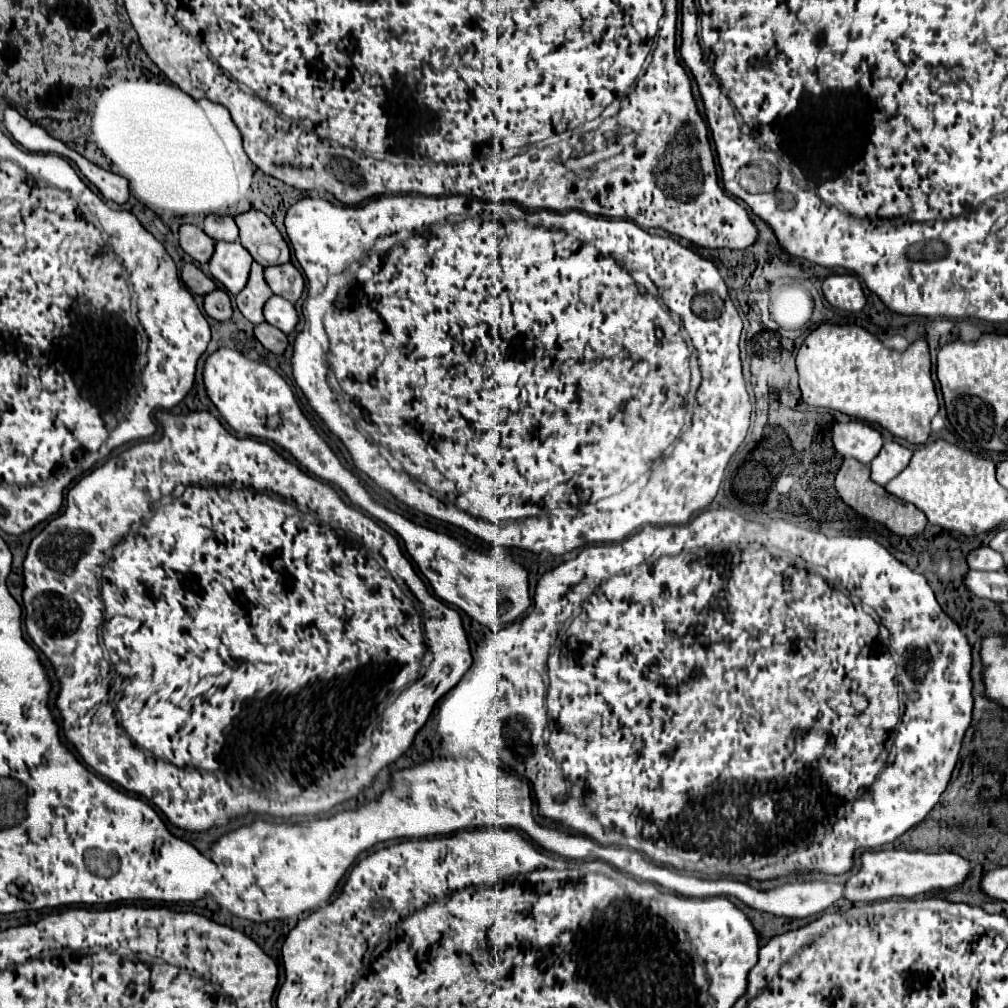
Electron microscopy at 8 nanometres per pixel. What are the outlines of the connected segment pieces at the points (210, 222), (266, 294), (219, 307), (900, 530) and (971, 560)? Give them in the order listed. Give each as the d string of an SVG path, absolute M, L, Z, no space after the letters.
M210 214L204 220L204 232L214 240L224 240L224 242L236 242L238 240L238 226L236 226L234 218L230 218L230 216Z
M252 264L250 280L248 286L236 294L236 304L240 312L252 322L252 324L262 324L264 322L264 304L272 298L270 286L264 282L264 268Z
M214 290L214 292L206 294L204 296L204 310L214 320L220 320L220 322L230 320L232 318L232 302L230 302L230 296L224 290Z
M846 458L842 462L842 466L840 466L838 474L836 474L836 490L838 490L840 498L848 506L852 506L858 514L868 516L868 518L884 524L888 530L892 530L892 532L896 532L900 536L920 534L924 530L926 522L928 522L926 516L924 516L924 512L920 512L916 506L912 506L912 504L908 504L908 502L904 502L904 500L888 494L884 486L872 482L868 466L862 464L862 462L858 462L858 460L854 460L854 458Z
M990 546L974 548L972 552L968 552L966 562L968 562L968 568L972 570L1004 570L1006 566L1002 554L998 554Z

